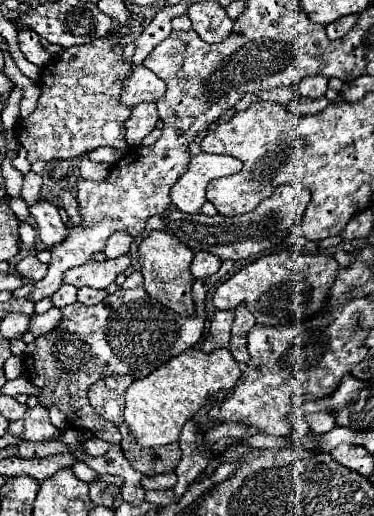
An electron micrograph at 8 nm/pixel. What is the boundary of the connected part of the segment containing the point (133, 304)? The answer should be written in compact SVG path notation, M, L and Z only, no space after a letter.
M132 272L114 294L108 294L106 300L102 300L102 304L84 306L74 302L62 308L58 328L46 336L38 336L26 346L22 356L26 378L42 388L40 404L58 406L66 414L70 428L92 432L100 440L118 444L118 428L94 412L88 402L88 388L98 378L110 374L130 374L134 380L146 378L172 356L192 348L204 330L204 298L210 290L208 282L208 278L198 278L192 286L192 298L198 302L192 316L164 314L164 306L146 294L140 272Z

